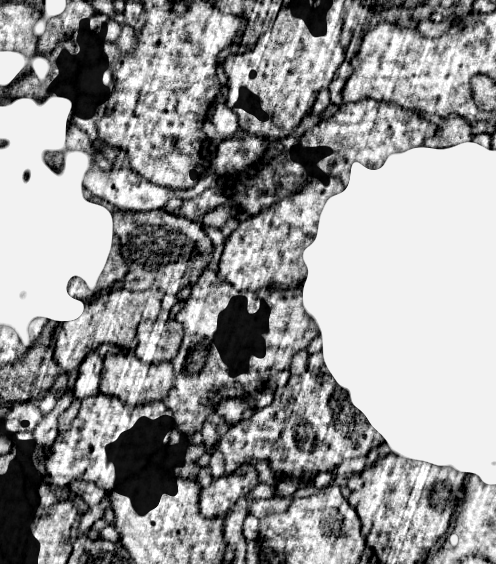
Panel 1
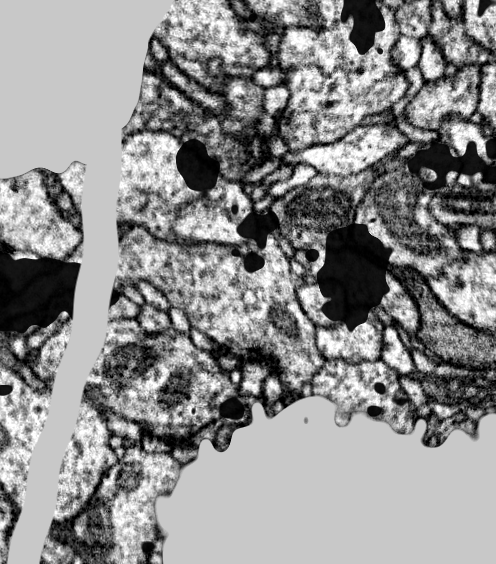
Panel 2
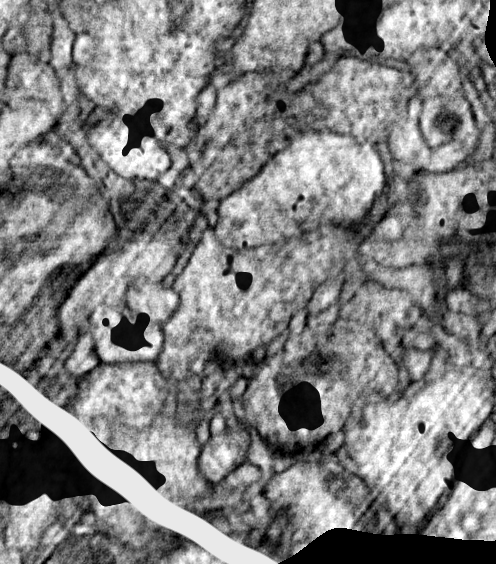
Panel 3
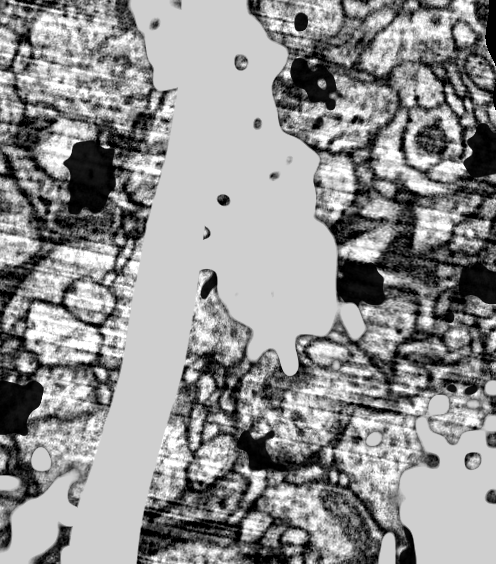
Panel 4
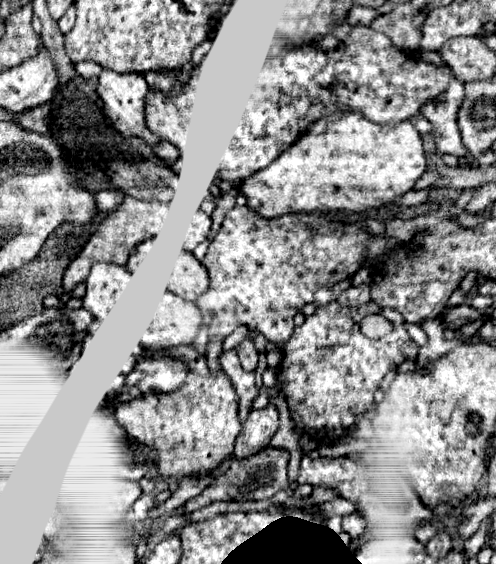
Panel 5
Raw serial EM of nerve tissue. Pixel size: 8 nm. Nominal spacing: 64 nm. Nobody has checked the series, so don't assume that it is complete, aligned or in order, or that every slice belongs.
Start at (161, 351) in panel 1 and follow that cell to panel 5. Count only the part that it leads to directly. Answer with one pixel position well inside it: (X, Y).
(181, 272)

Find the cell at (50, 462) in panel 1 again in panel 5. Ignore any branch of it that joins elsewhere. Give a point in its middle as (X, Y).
(162, 374)

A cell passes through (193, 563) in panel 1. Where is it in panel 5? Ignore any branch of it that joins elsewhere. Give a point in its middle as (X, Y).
(195, 429)

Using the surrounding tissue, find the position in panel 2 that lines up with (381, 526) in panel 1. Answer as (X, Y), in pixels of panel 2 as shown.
(83, 483)

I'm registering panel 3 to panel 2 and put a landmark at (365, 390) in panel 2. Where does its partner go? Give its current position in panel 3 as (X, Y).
(112, 394)

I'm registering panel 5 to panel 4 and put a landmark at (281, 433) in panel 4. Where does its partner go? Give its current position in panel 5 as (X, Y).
(322, 405)

